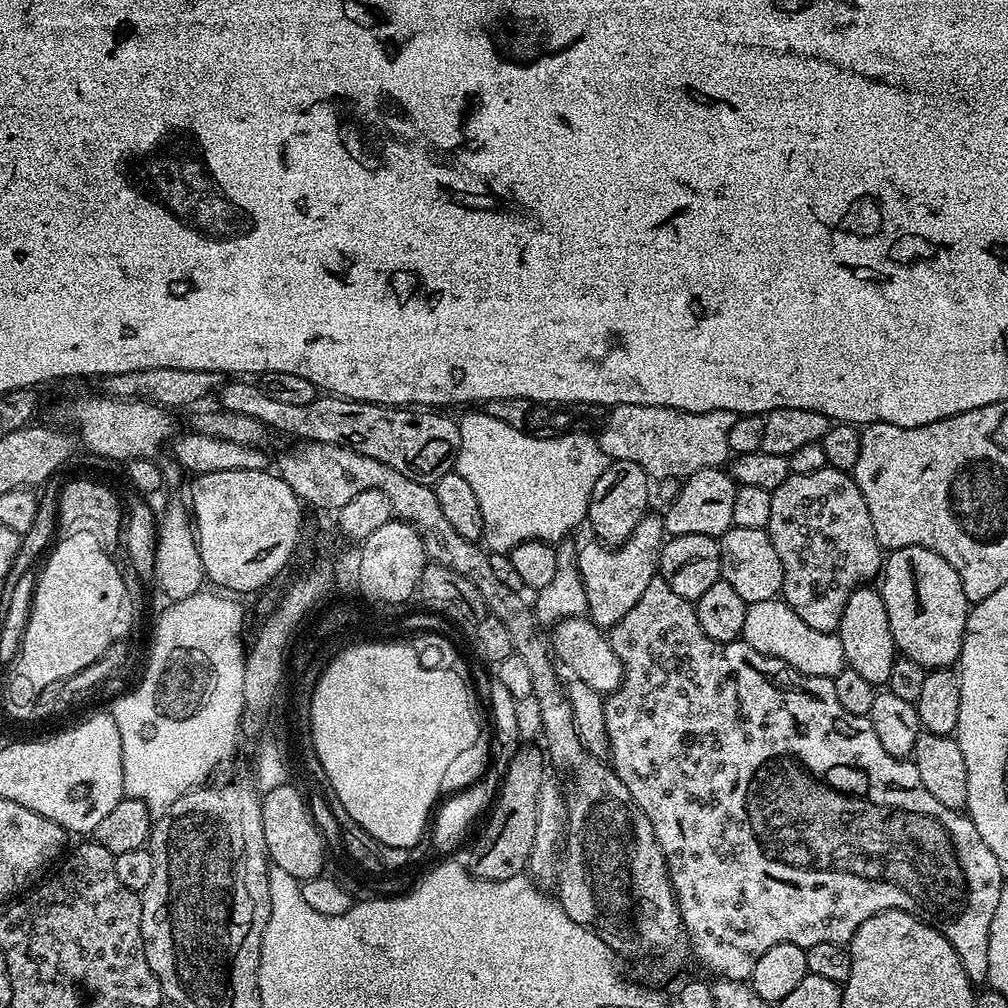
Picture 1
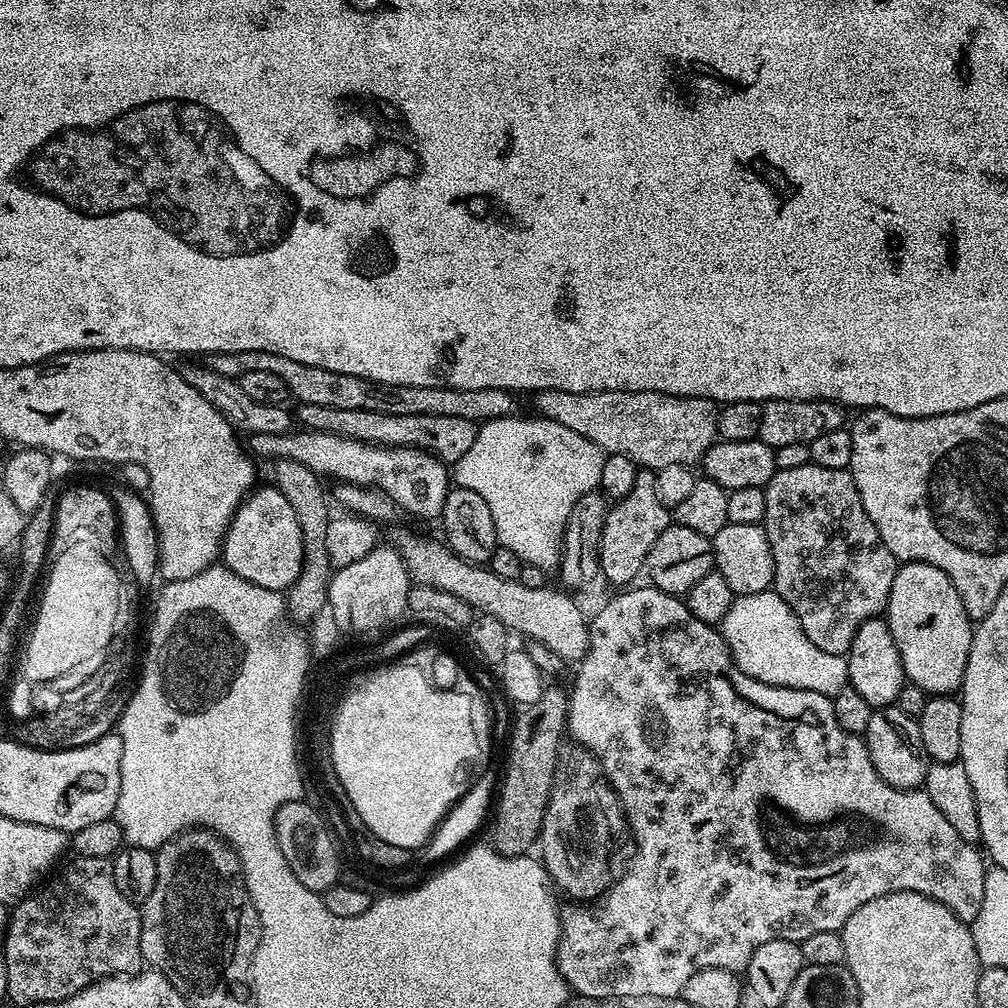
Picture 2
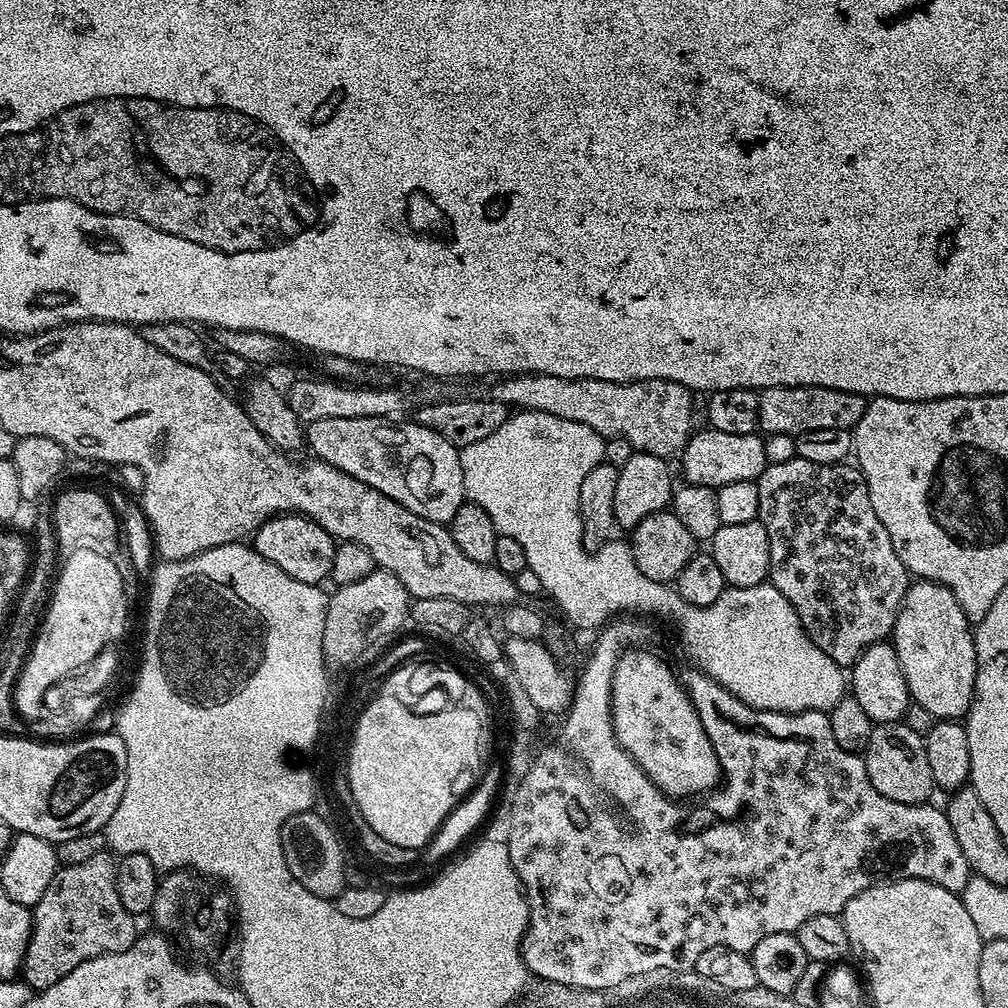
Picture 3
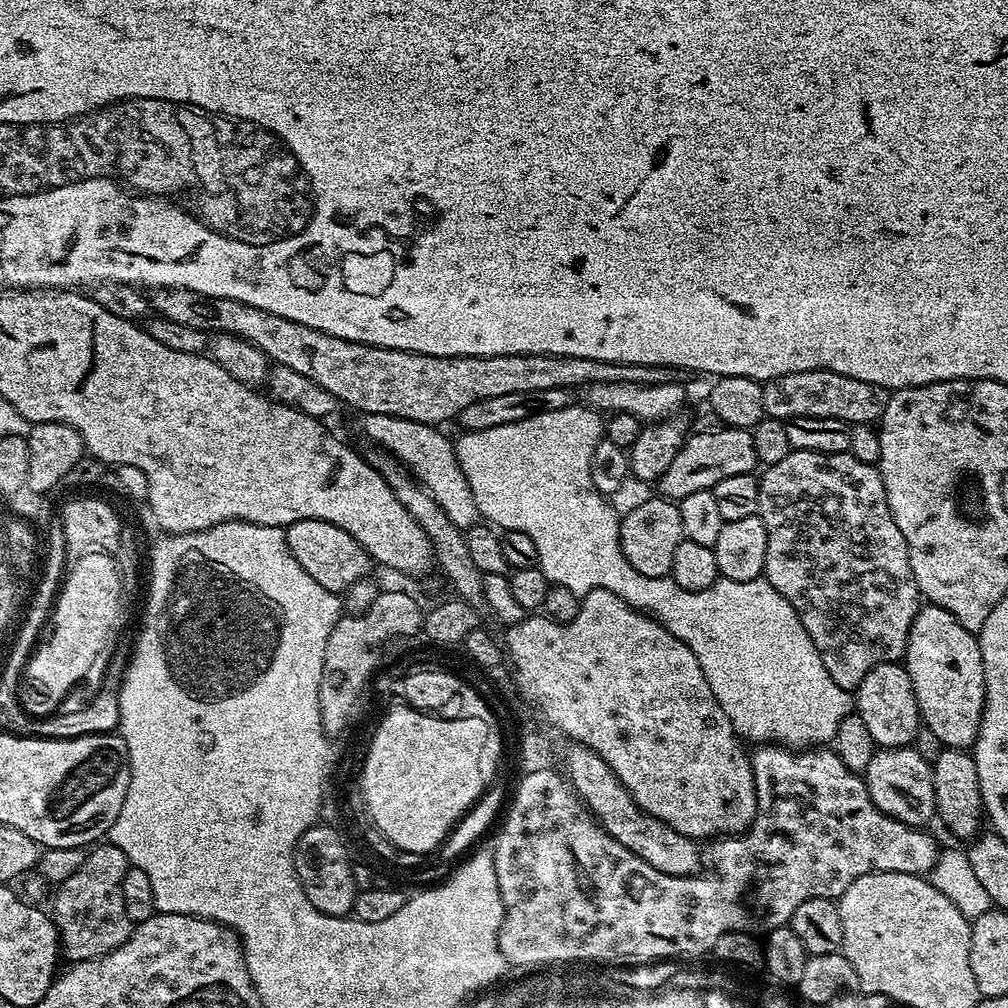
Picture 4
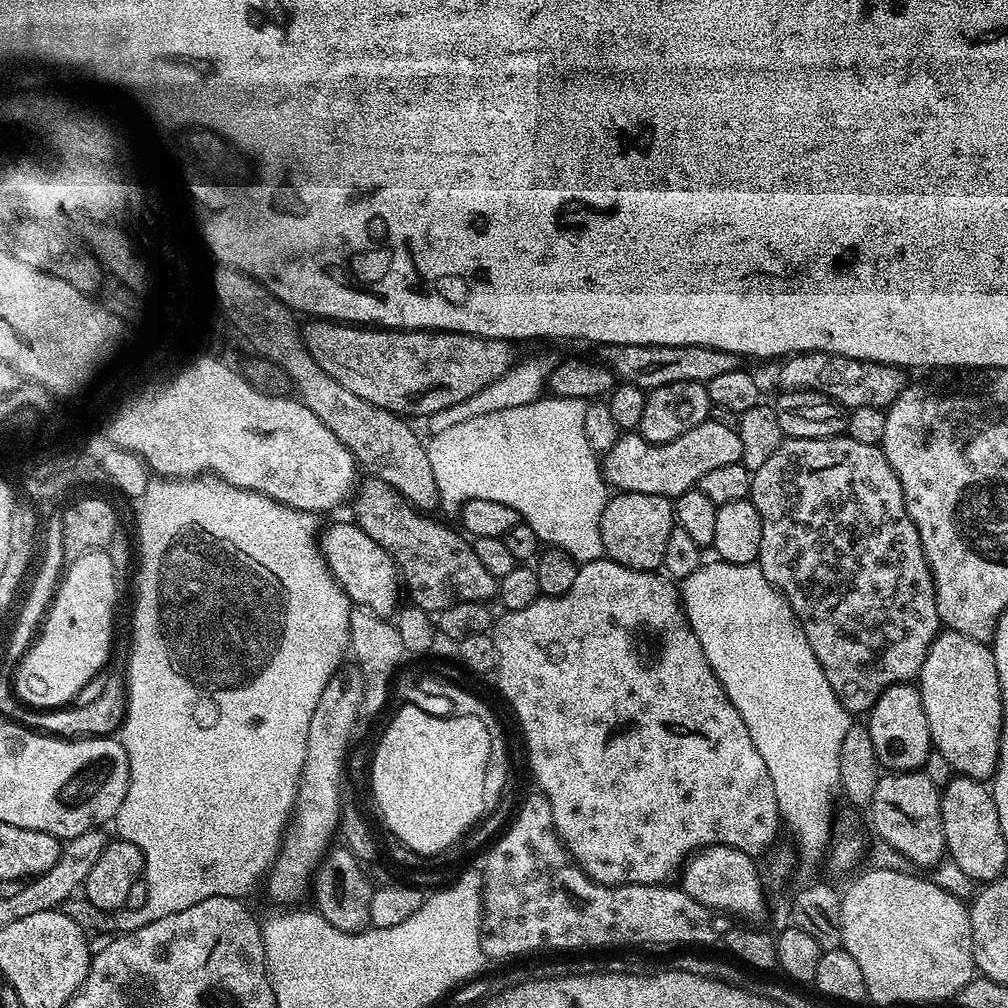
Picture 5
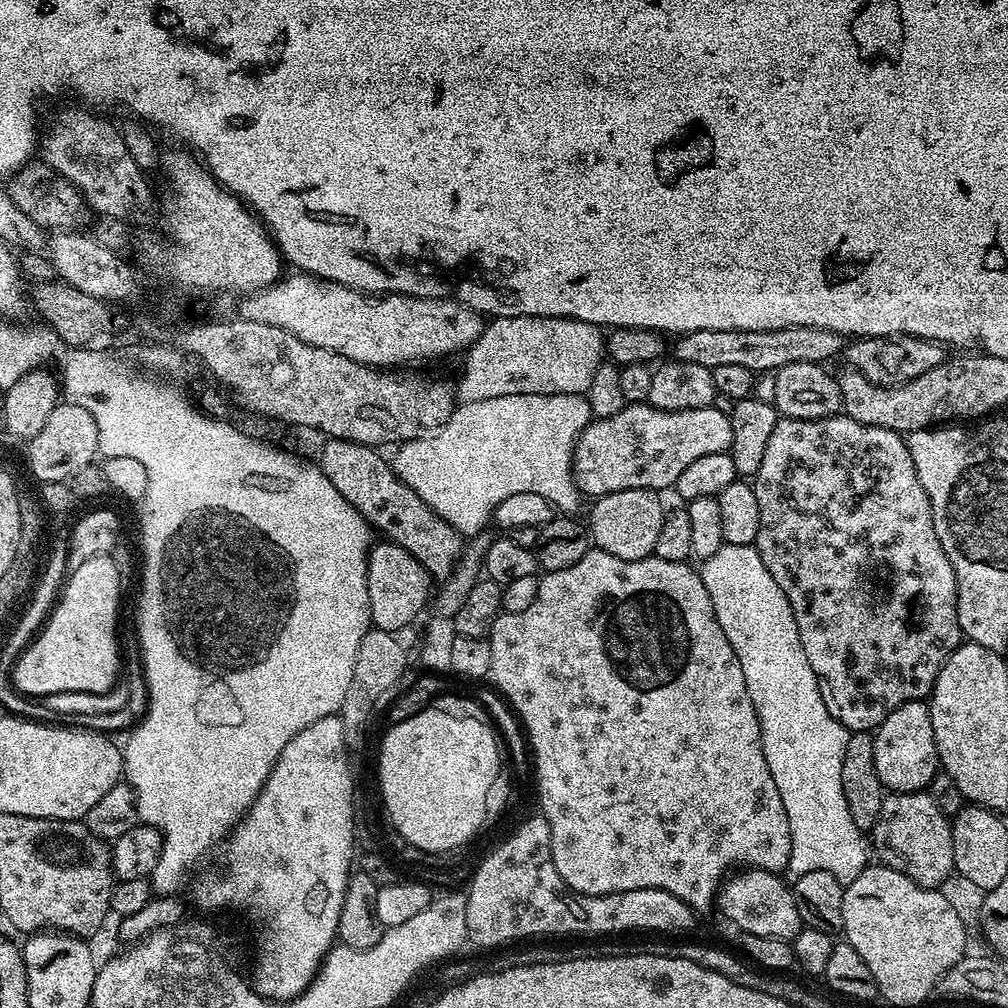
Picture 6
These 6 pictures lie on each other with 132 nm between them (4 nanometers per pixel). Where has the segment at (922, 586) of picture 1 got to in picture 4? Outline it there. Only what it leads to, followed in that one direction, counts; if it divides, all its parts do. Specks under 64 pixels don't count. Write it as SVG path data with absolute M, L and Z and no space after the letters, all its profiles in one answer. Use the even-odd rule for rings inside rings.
M925 603L910 626L906 667L914 686L914 698L918 702L923 727L938 734L945 748L971 749L978 738L984 713L984 667L979 639L973 632L962 627L954 614L942 610L937 604Z

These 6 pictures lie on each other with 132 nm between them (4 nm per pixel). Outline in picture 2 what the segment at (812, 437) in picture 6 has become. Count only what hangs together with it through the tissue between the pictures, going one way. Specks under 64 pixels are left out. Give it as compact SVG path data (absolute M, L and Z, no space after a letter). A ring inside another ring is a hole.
M810 462L794 470L777 470L763 489L766 494L763 525L774 554L774 591L794 610L806 638L818 650L844 656L858 626L877 619L887 609L898 567L896 556L886 550L886 542L882 542L874 522L870 522L848 468L827 469Z

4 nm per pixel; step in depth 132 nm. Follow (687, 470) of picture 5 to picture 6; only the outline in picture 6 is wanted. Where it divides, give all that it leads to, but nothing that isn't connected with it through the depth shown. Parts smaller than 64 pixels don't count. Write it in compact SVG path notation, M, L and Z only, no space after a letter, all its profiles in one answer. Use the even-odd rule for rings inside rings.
M647 402L625 403L618 414L593 419L582 430L572 452L572 476L588 498L618 490L671 489L690 462L705 454L728 452L731 447L732 417L720 406L667 412Z

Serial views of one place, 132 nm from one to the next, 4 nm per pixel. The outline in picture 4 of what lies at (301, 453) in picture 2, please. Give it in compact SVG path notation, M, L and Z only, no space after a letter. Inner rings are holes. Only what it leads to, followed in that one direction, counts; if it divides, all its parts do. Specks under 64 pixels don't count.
M365 413L360 420L360 428L365 436L378 443L376 445L381 449L395 456L400 464L415 477L416 483L423 487L425 491L434 498L435 502L438 502L442 510L446 512L447 517L450 518L451 522L454 522L456 527L467 530L478 523L476 503L472 501L472 492L468 489L466 474L462 474L456 457L453 455L453 441L451 439L448 441L447 438L440 433L441 429L439 427L431 424L423 424L422 422L414 422L406 418L394 418L393 415L382 414L370 415Z

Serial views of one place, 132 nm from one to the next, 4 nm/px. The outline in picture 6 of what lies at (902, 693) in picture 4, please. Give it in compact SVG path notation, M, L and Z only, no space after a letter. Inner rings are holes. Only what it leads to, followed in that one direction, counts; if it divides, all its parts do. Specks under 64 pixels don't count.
M922 700L906 702L898 706L888 717L880 723L874 732L874 766L878 770L878 778L883 782L889 793L893 792L923 792L936 777L940 768L938 746L934 742L934 726L928 704Z

